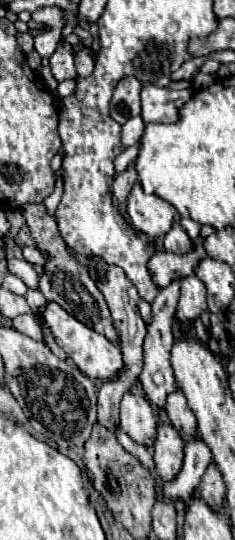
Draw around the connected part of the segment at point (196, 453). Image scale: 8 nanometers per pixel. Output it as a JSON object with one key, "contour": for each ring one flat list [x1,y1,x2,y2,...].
{"contour":[[201,438,195,442,187,442,181,472,171,482,163,484,163,494,167,494,167,502,173,504,177,500,183,500,183,502,191,500,209,462,211,462,211,450]]}

